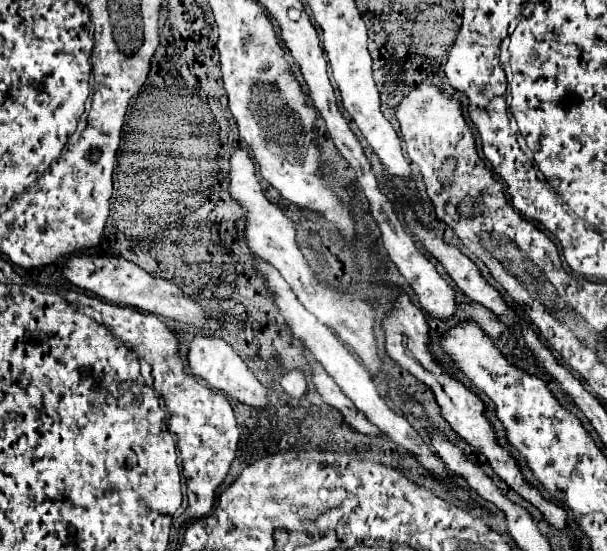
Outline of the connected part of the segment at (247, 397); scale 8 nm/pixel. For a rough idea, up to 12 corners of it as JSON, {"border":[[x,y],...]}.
{"border":[[195,336],[189,366],[231,398],[265,408],[263,386],[221,338]]}

